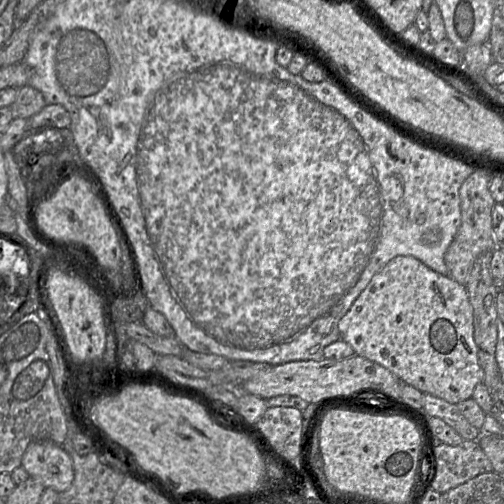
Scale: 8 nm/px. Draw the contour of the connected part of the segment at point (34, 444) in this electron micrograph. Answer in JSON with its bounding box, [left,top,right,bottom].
[21,441,74,493]

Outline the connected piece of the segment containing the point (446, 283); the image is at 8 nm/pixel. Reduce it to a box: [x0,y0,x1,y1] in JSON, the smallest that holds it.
[338,256,484,405]

